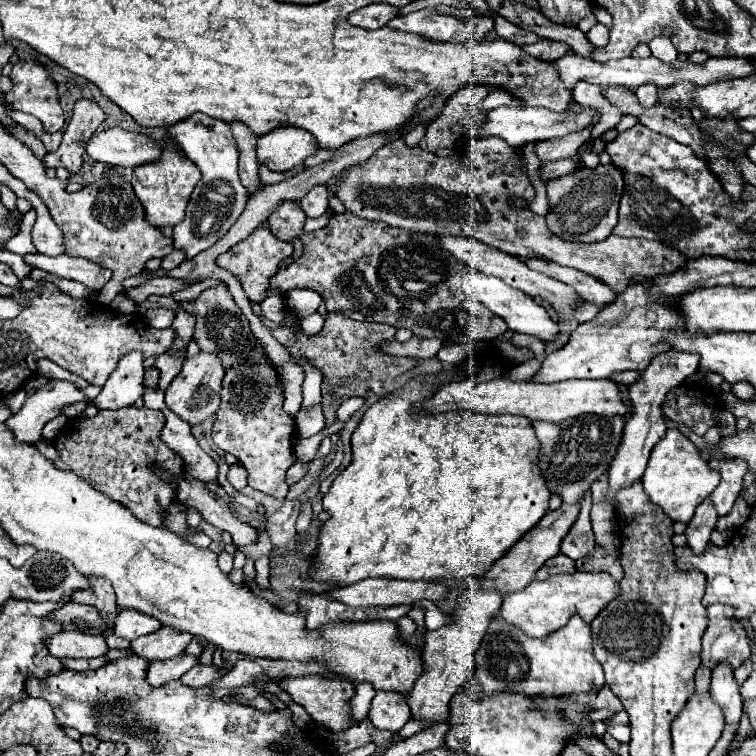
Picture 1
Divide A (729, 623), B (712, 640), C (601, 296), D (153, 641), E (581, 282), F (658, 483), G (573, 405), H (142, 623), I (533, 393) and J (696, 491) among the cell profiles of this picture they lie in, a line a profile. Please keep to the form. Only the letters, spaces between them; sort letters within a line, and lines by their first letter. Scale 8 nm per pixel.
A B
C E
D
F J
G I
H

